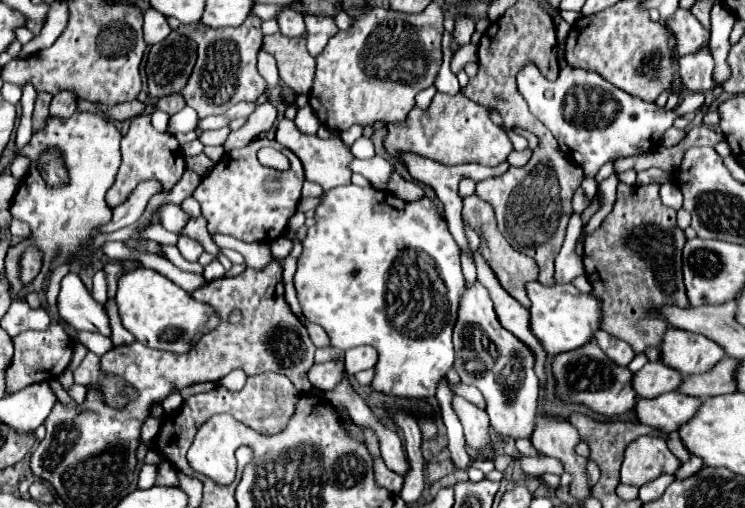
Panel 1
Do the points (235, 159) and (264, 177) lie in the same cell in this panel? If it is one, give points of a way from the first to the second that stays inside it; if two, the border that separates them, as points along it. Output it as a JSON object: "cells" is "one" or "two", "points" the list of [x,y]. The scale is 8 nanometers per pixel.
{"cells":"one","points":[[242,178]]}

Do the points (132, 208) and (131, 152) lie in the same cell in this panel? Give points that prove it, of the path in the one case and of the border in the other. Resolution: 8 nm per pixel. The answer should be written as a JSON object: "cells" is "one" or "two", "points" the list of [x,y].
{"cells":"two","points":[[112,209],[116,206],[121,206],[128,200],[130,194],[142,182],[157,180],[162,184],[162,192]]}

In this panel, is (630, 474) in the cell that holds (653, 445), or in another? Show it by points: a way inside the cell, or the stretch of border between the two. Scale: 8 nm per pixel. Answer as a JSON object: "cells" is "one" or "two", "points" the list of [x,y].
{"cells":"one","points":[[640,461]]}

